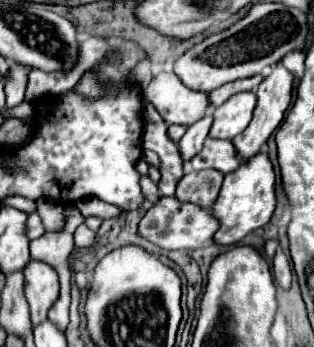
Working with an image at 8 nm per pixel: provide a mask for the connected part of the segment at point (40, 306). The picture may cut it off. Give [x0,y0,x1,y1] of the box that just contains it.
[24,260,60,326]

